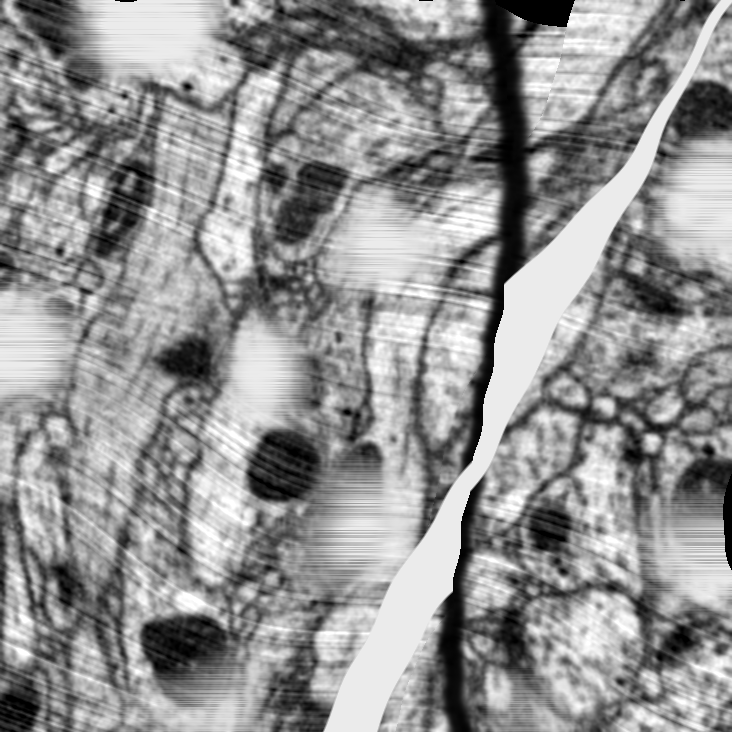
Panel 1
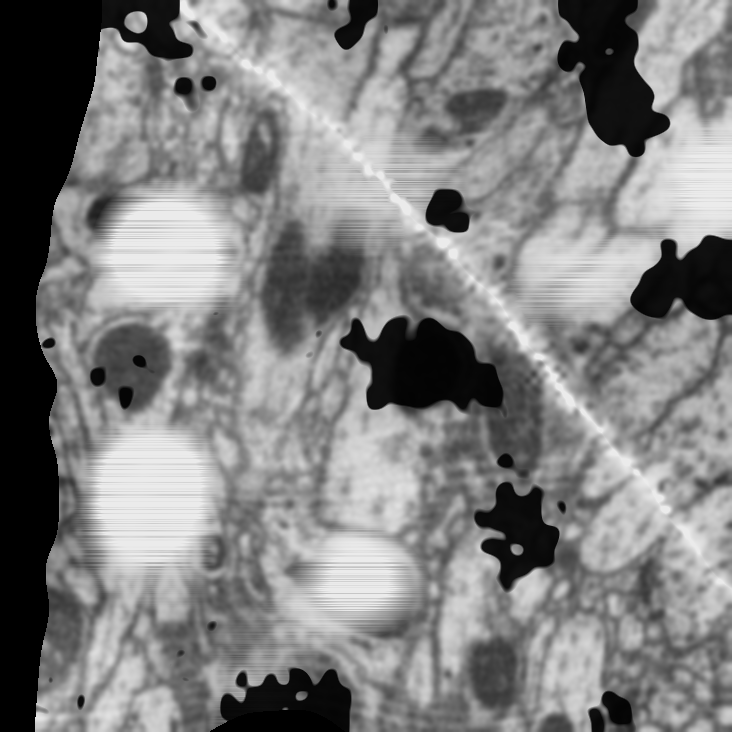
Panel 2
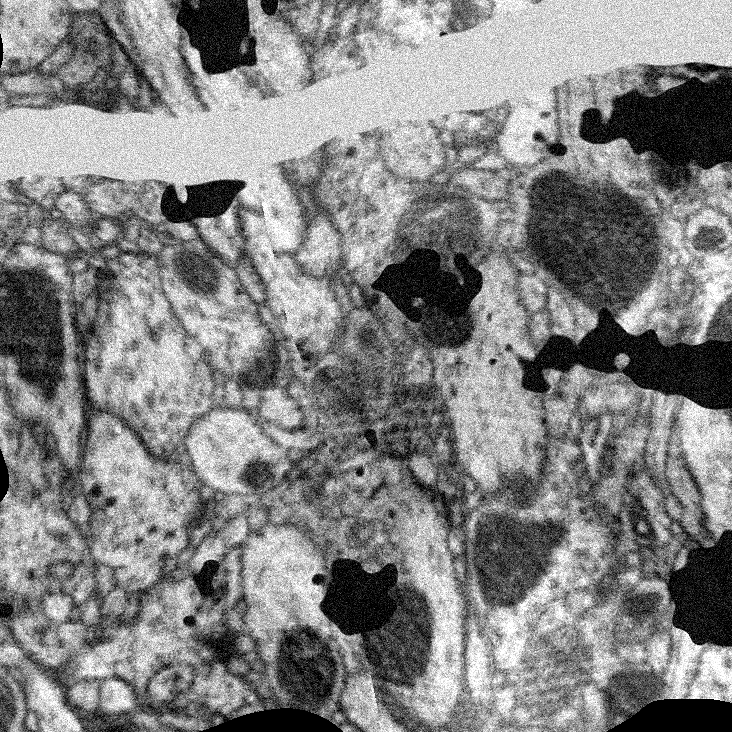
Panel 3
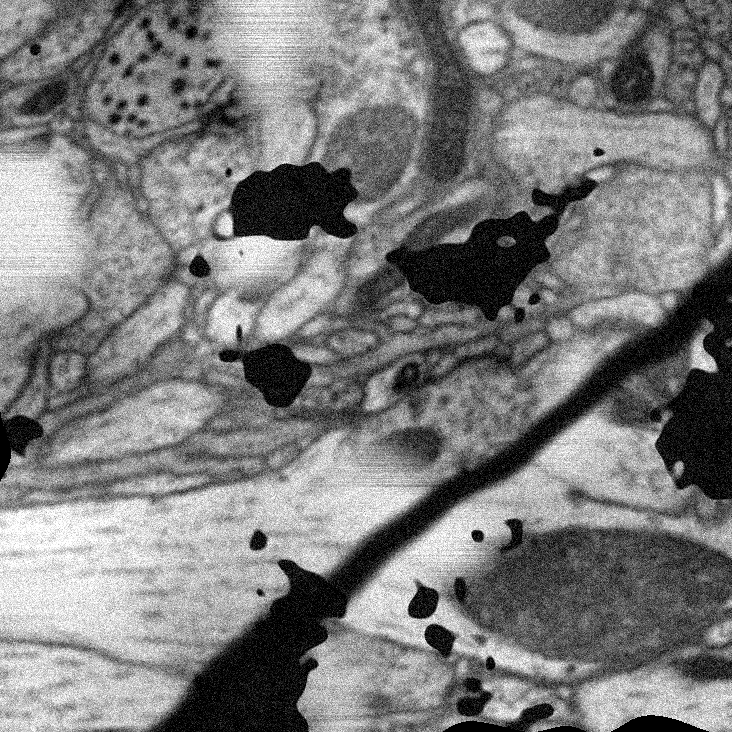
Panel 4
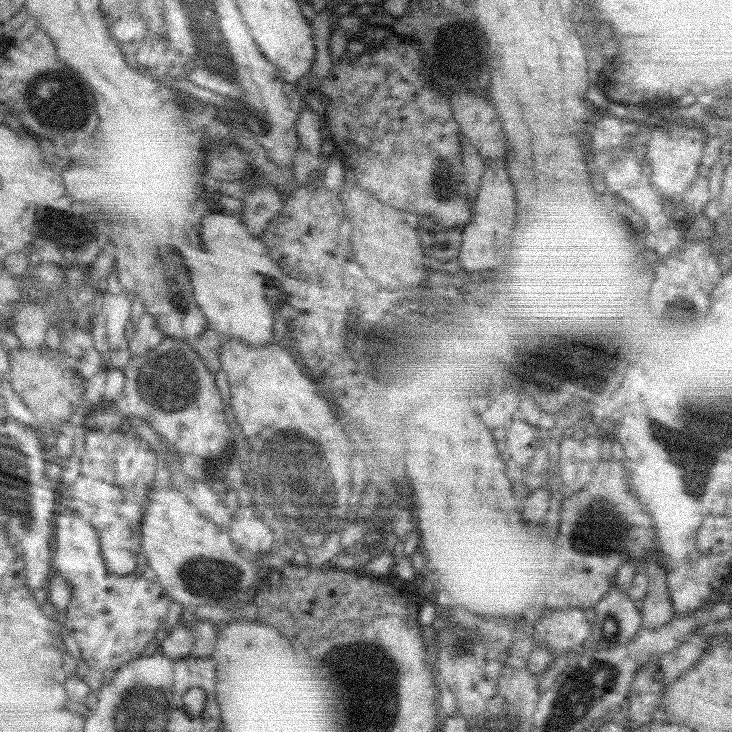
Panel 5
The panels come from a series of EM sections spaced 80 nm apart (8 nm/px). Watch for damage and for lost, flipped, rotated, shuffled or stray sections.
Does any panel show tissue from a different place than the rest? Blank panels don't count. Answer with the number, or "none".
4

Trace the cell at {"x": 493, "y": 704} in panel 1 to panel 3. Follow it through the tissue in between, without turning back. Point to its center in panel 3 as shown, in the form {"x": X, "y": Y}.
{"x": 207, "y": 555}

